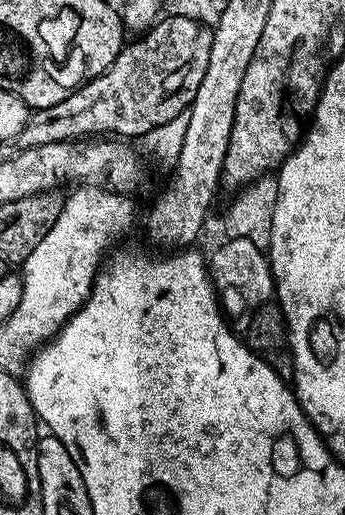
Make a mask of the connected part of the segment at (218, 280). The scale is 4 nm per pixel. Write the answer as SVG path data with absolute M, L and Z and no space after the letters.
M226 238L223 241L223 244L208 256L210 281L214 284L214 291L218 293L218 303L222 305L227 321L242 322L261 304L271 303L276 292L276 281L267 253L263 249L257 248L253 242L248 242L248 238Z

